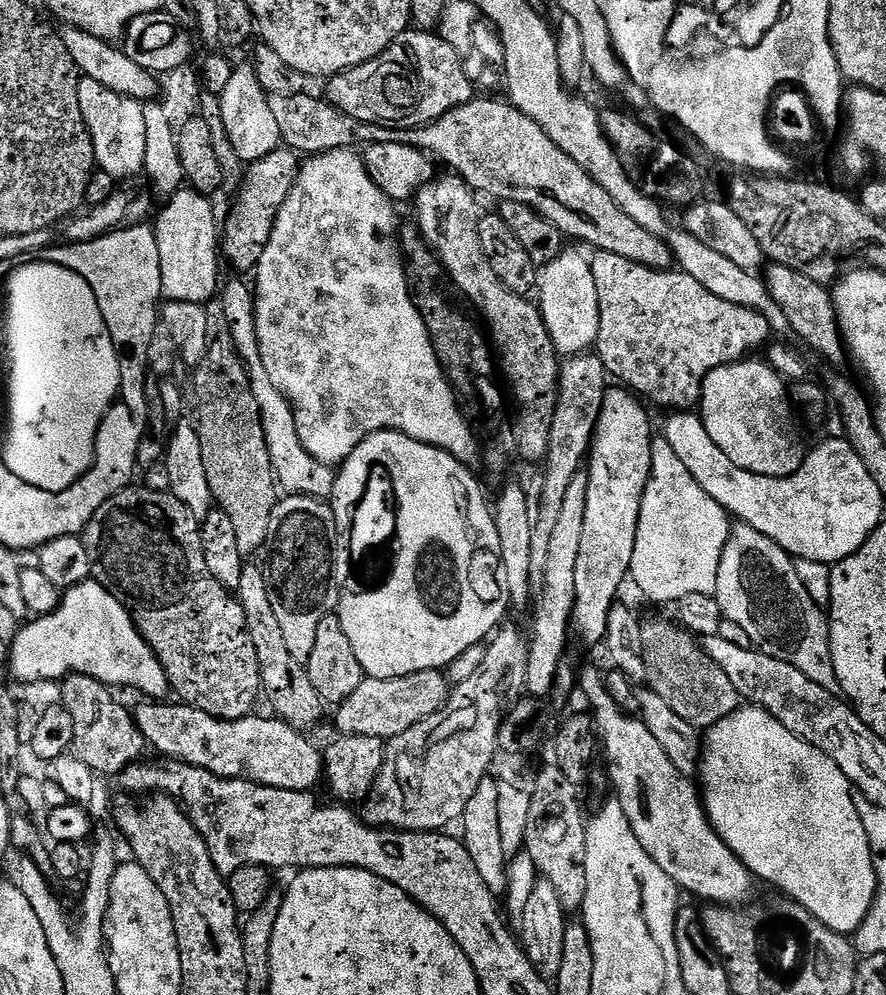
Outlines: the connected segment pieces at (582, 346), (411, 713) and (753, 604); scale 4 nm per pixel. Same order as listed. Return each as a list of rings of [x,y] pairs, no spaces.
[[[568,248],[565,252],[557,251],[557,256],[544,268],[538,280],[538,305],[544,315],[545,326],[552,334],[564,332],[564,336],[573,344],[573,349],[588,350],[600,338],[600,298],[594,270],[593,257],[579,252],[576,248]]]
[[[430,668],[425,672],[415,672],[409,676],[390,676],[365,678],[354,694],[339,701],[340,709],[336,712],[336,732],[347,734],[374,734],[391,738],[410,730],[422,718],[443,706],[450,695],[450,684],[443,671]]]
[[[736,527],[729,531],[716,575],[714,595],[720,602],[721,613],[725,617],[728,615],[734,623],[741,624],[754,639],[764,644],[777,644],[781,653],[789,652],[784,654],[802,666],[805,672],[815,673],[816,659],[819,656],[827,657],[830,652],[830,620],[825,609],[810,598],[810,590],[806,590],[801,569],[792,553],[762,534],[759,528]]]

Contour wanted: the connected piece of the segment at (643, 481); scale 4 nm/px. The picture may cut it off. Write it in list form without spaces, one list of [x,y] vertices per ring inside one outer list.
[[[609,387],[604,393],[602,414],[586,460],[586,523],[582,530],[582,554],[578,558],[572,622],[581,638],[592,644],[600,644],[605,639],[608,616],[617,603],[620,583],[624,575],[627,577],[631,573],[640,507],[648,480],[652,477],[652,420],[640,405],[641,397],[627,387],[619,387]]]

